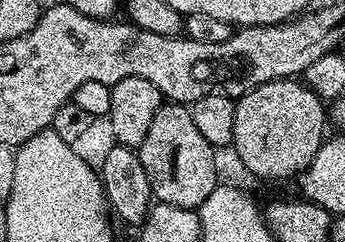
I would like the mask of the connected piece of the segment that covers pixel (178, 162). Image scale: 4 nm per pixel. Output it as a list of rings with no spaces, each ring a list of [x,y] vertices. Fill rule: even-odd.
[[[165,102],[154,113],[154,121],[150,121],[150,130],[146,133],[146,141],[138,148],[142,169],[146,169],[146,177],[150,177],[150,189],[155,202],[166,205],[178,205],[182,209],[197,210],[210,193],[218,185],[216,179],[217,148],[202,137],[202,132],[194,125],[191,110],[185,104]]]

